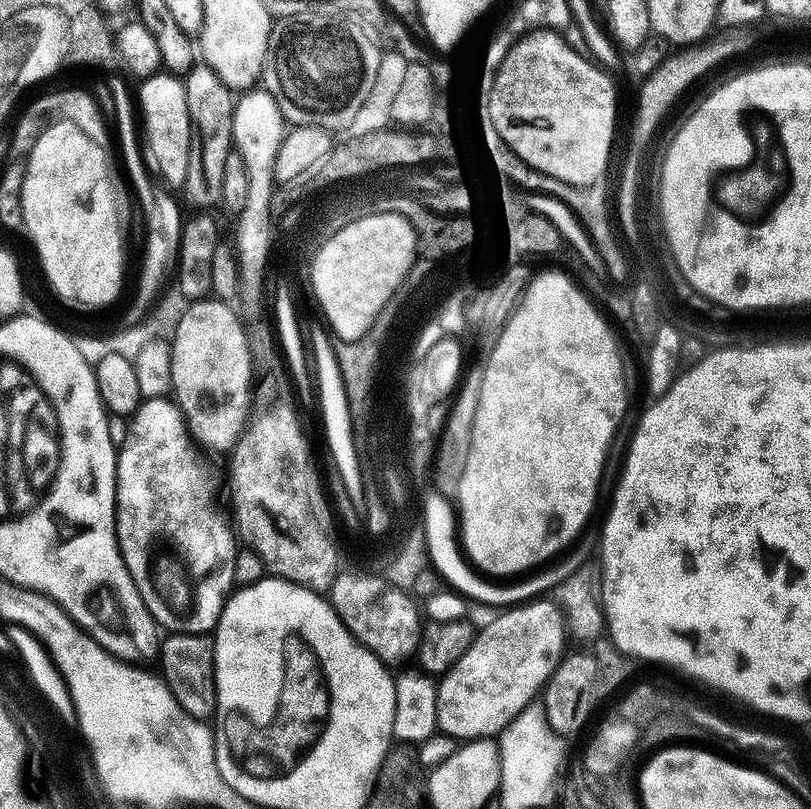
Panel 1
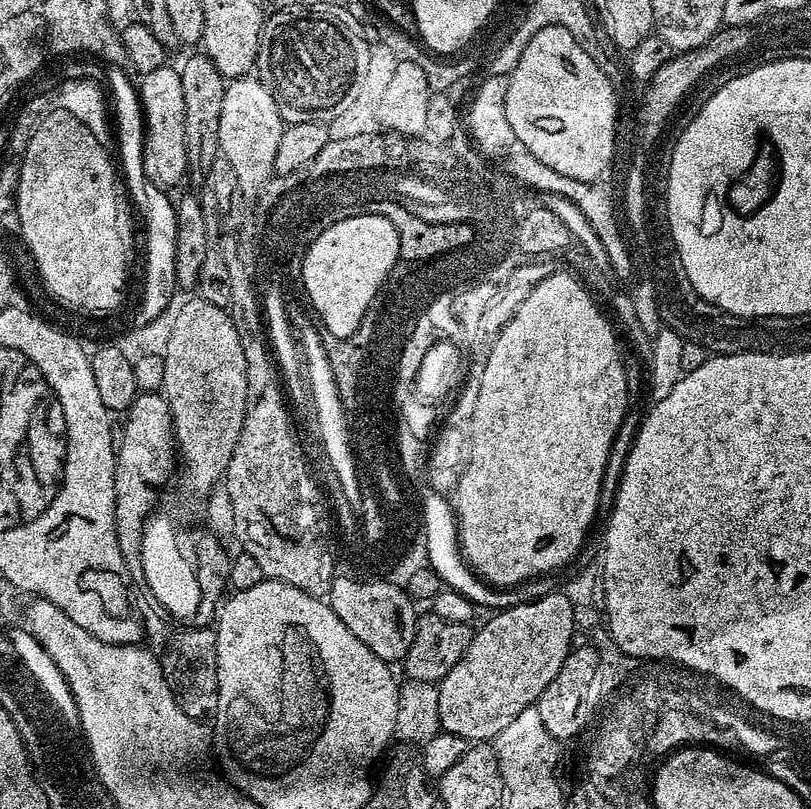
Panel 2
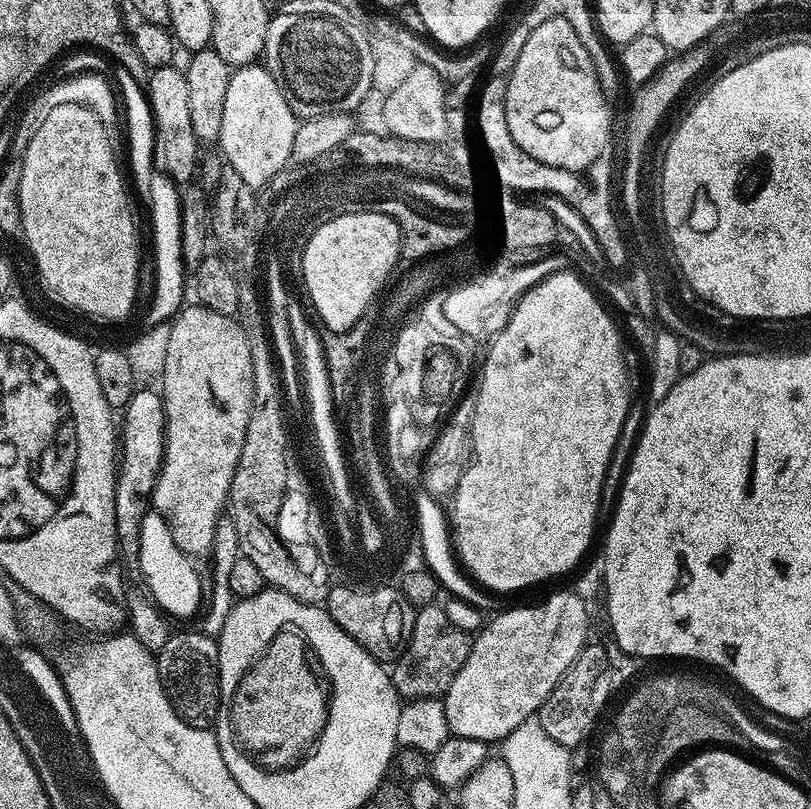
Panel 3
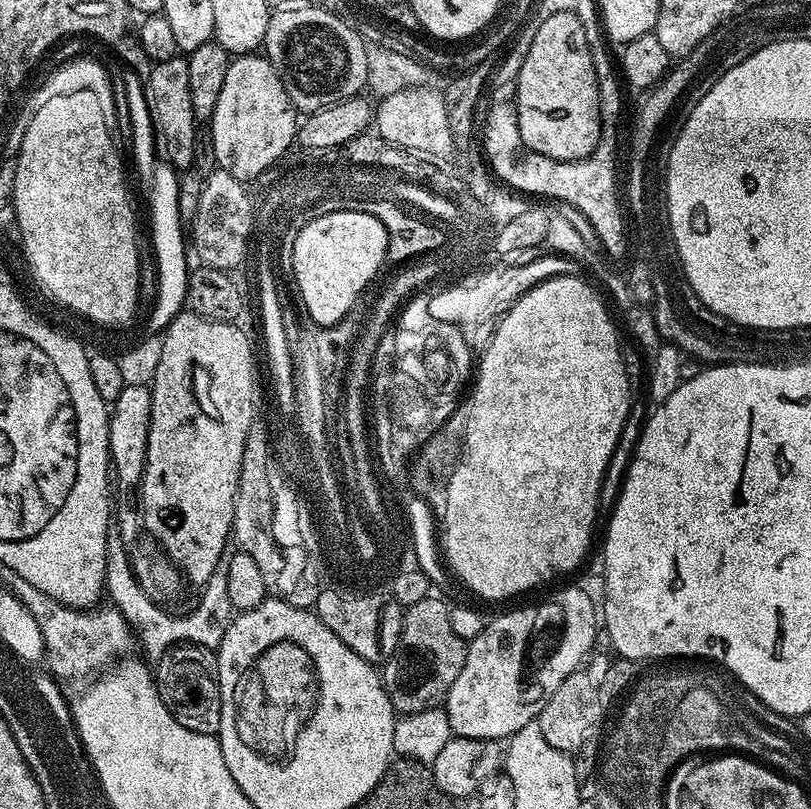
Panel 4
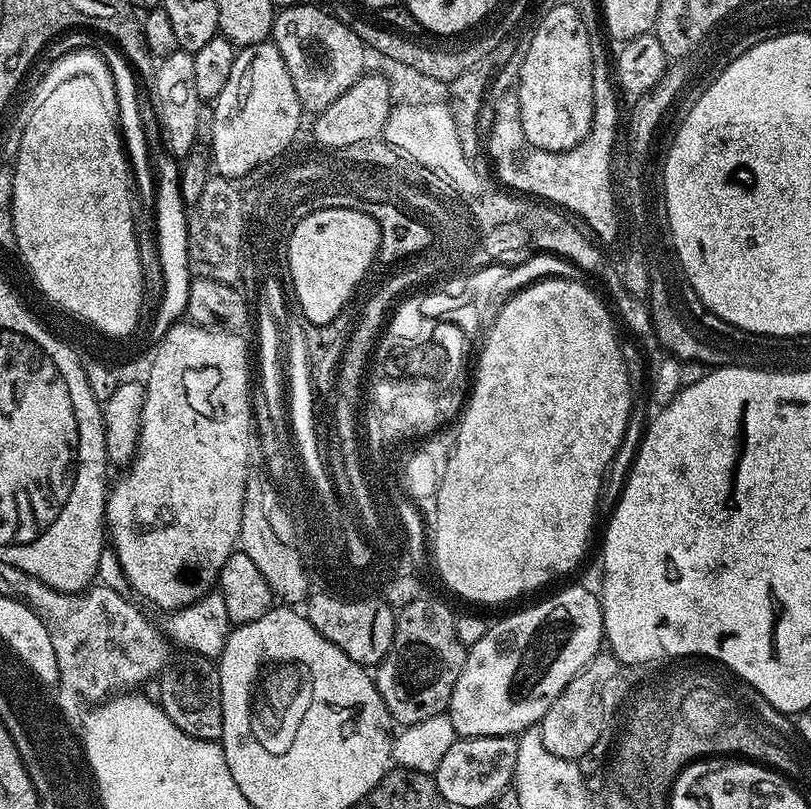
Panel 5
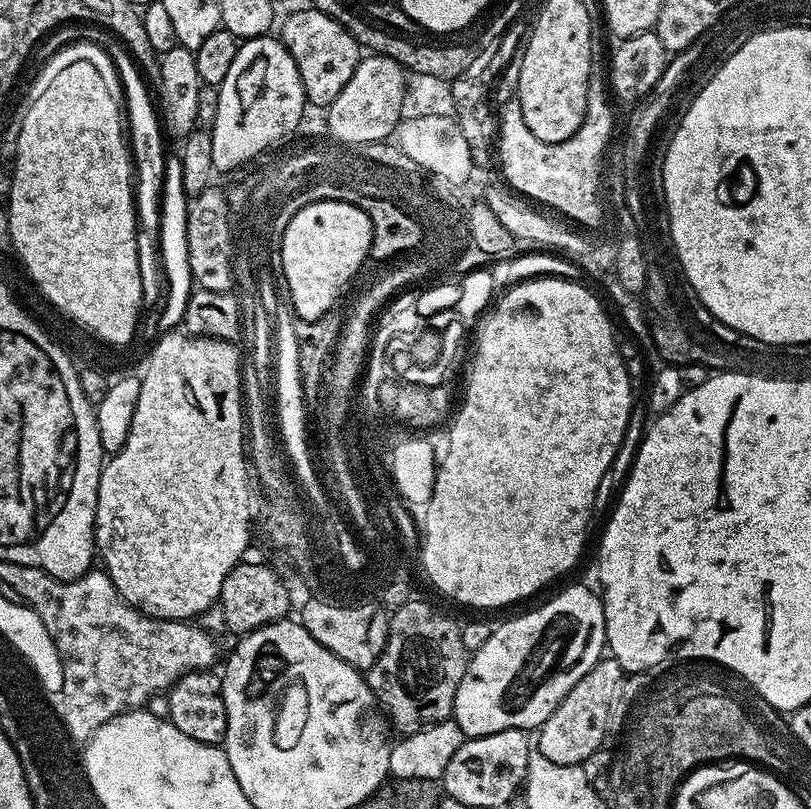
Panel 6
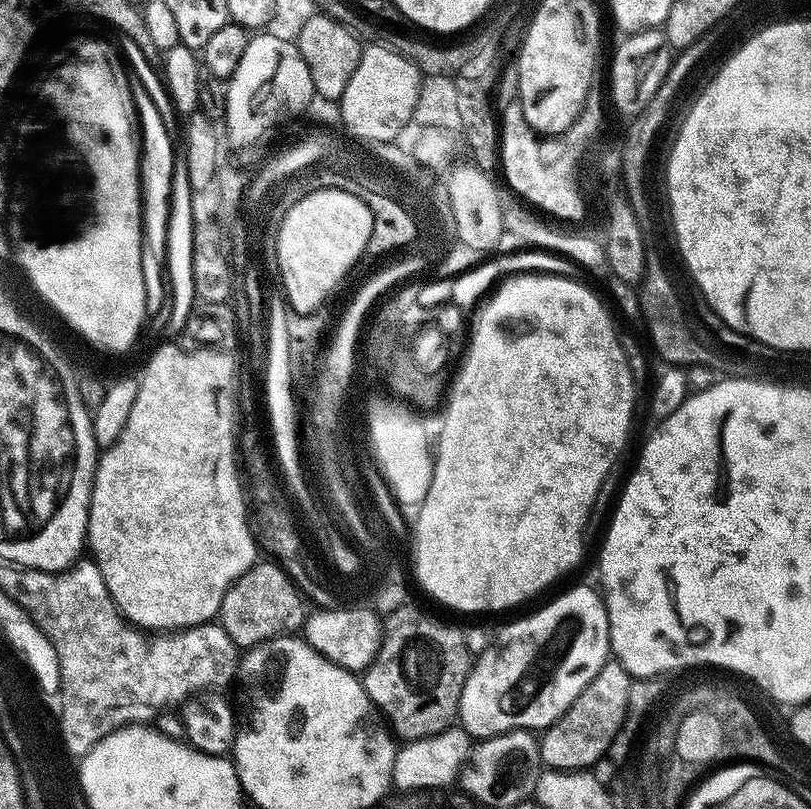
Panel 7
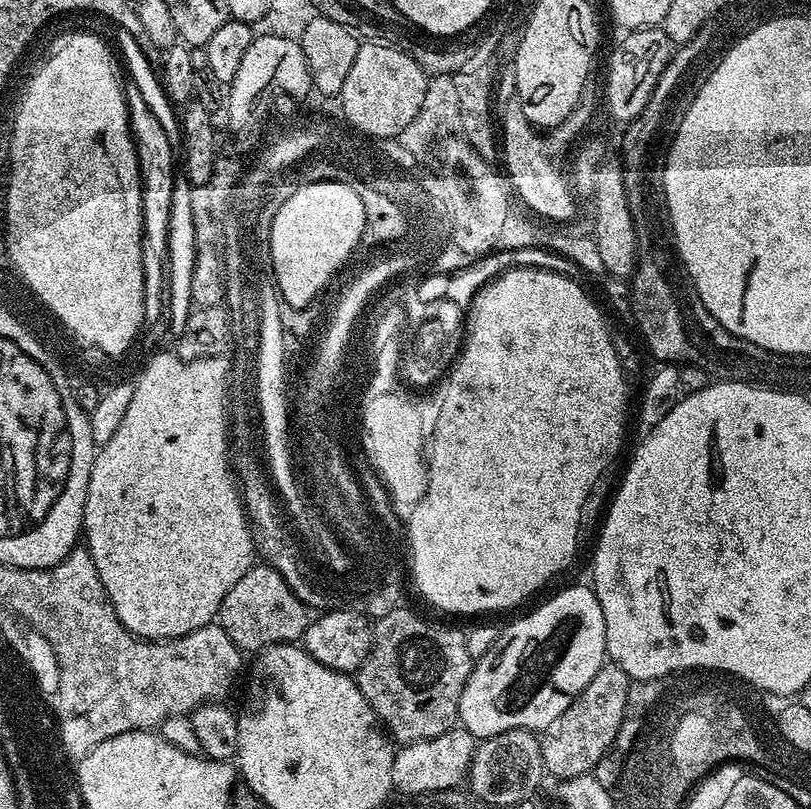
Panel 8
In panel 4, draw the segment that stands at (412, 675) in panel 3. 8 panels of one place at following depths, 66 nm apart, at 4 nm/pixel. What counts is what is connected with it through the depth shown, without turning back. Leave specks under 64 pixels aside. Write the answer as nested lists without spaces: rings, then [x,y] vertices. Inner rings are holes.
[[[431,594],[420,602],[404,608],[402,634],[394,654],[382,665],[384,689],[393,708],[400,716],[418,714],[422,710],[439,708],[447,701],[454,678],[462,674],[468,644],[450,626],[449,605]]]

